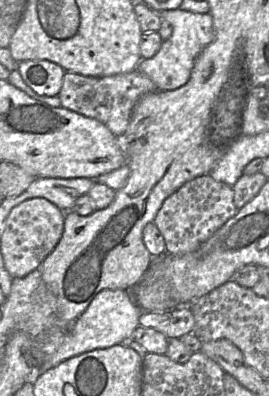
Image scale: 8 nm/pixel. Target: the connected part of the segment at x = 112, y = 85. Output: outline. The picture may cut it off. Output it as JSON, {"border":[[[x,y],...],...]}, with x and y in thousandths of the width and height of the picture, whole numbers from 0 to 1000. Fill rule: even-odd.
{"border":[[[502,174],[398,194],[312,192],[245,179],[216,237],[227,268],[390,313],[424,341],[454,346],[487,306],[502,265],[535,240],[595,230],[561,197]]]}

